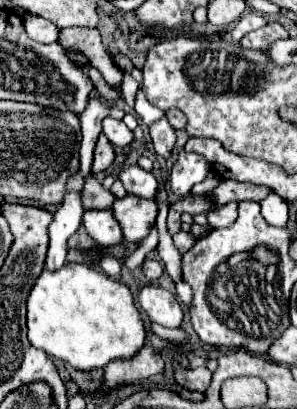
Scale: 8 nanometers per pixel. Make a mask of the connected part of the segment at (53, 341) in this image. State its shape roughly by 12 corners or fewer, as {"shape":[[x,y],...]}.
{"shape":[[86,263],[44,269],[28,339],[80,371],[132,359],[132,291]]}

